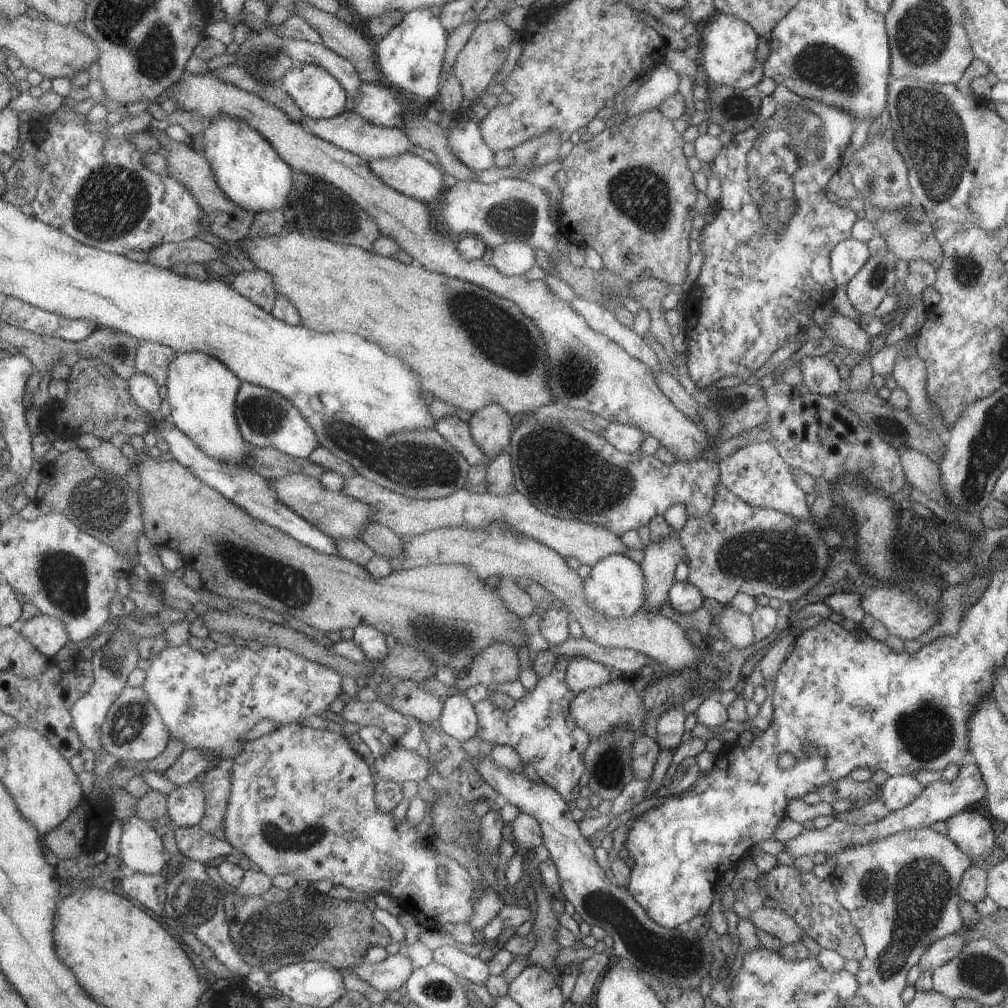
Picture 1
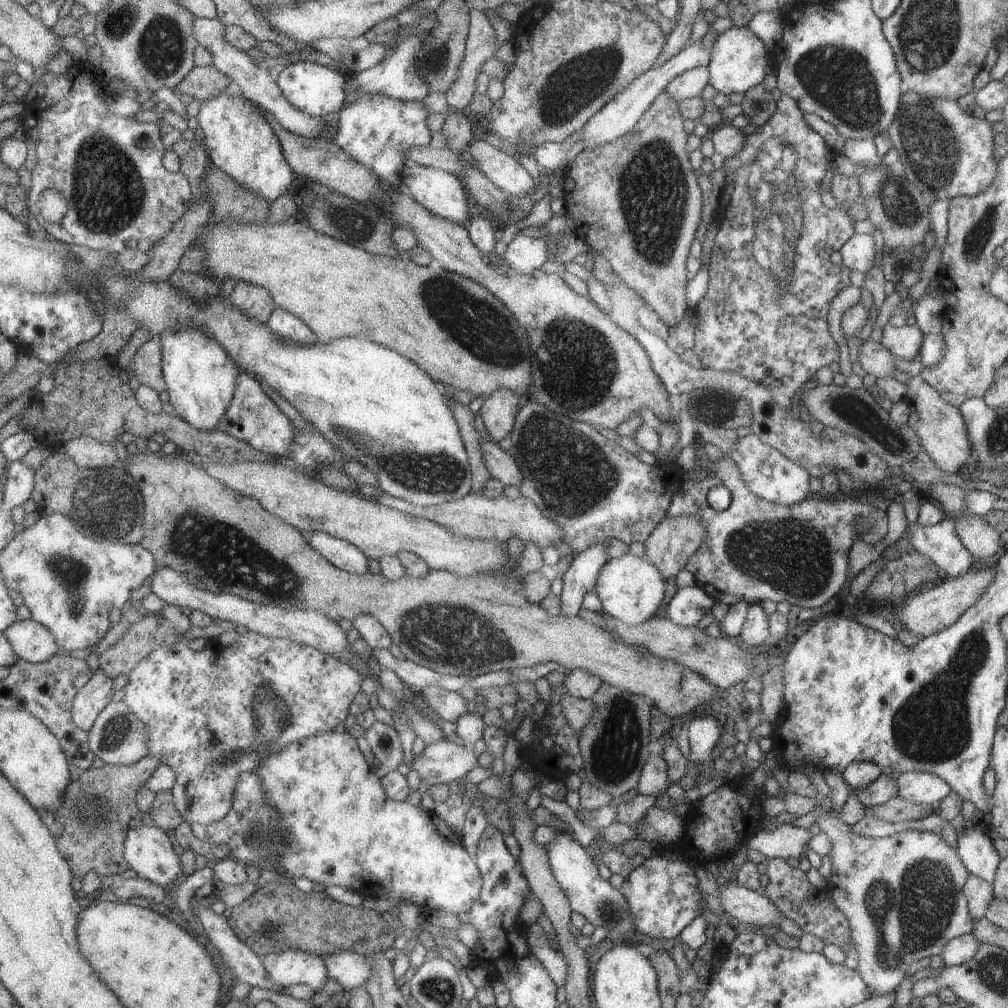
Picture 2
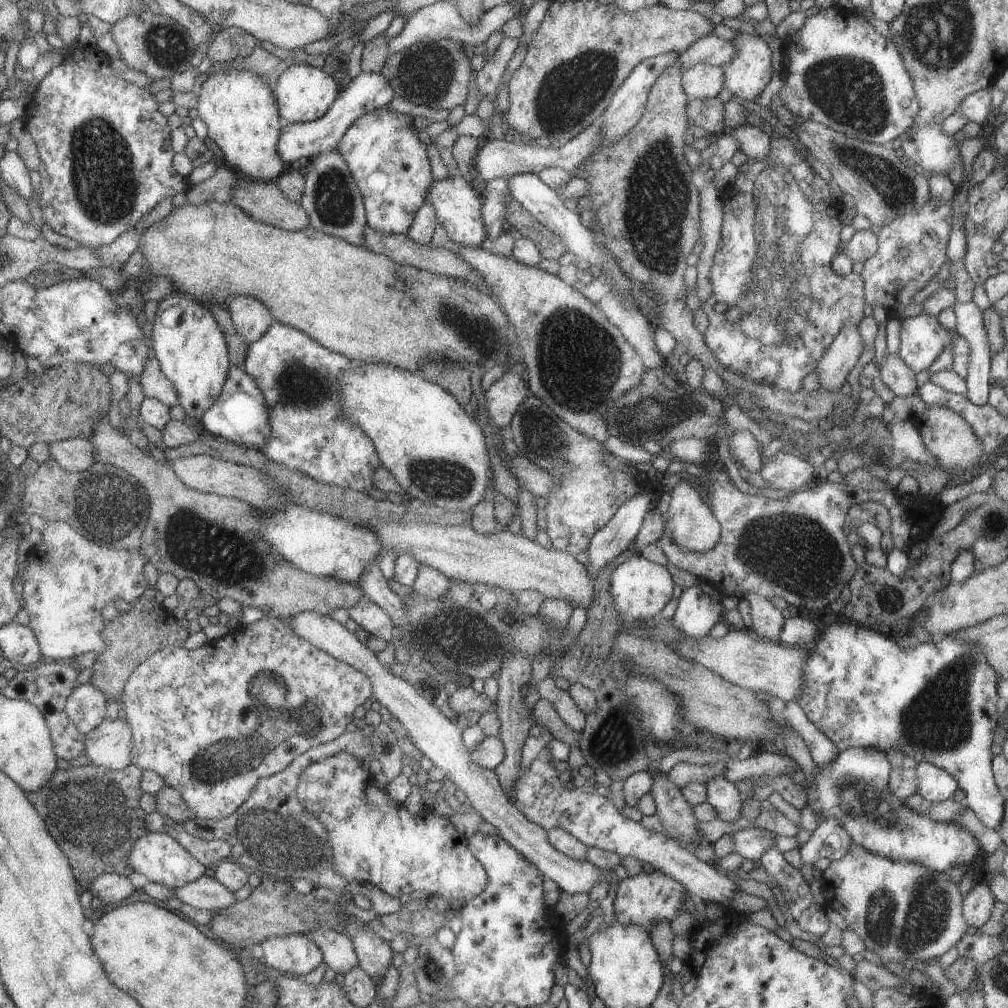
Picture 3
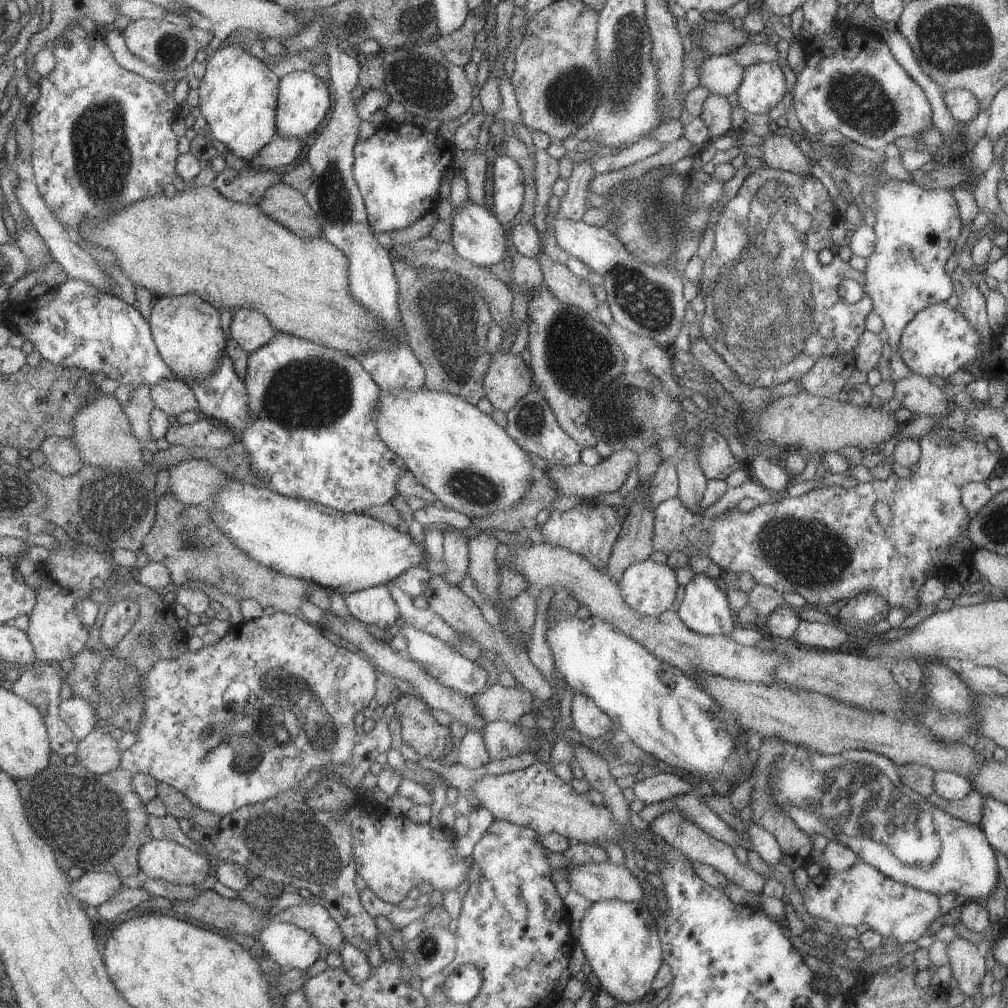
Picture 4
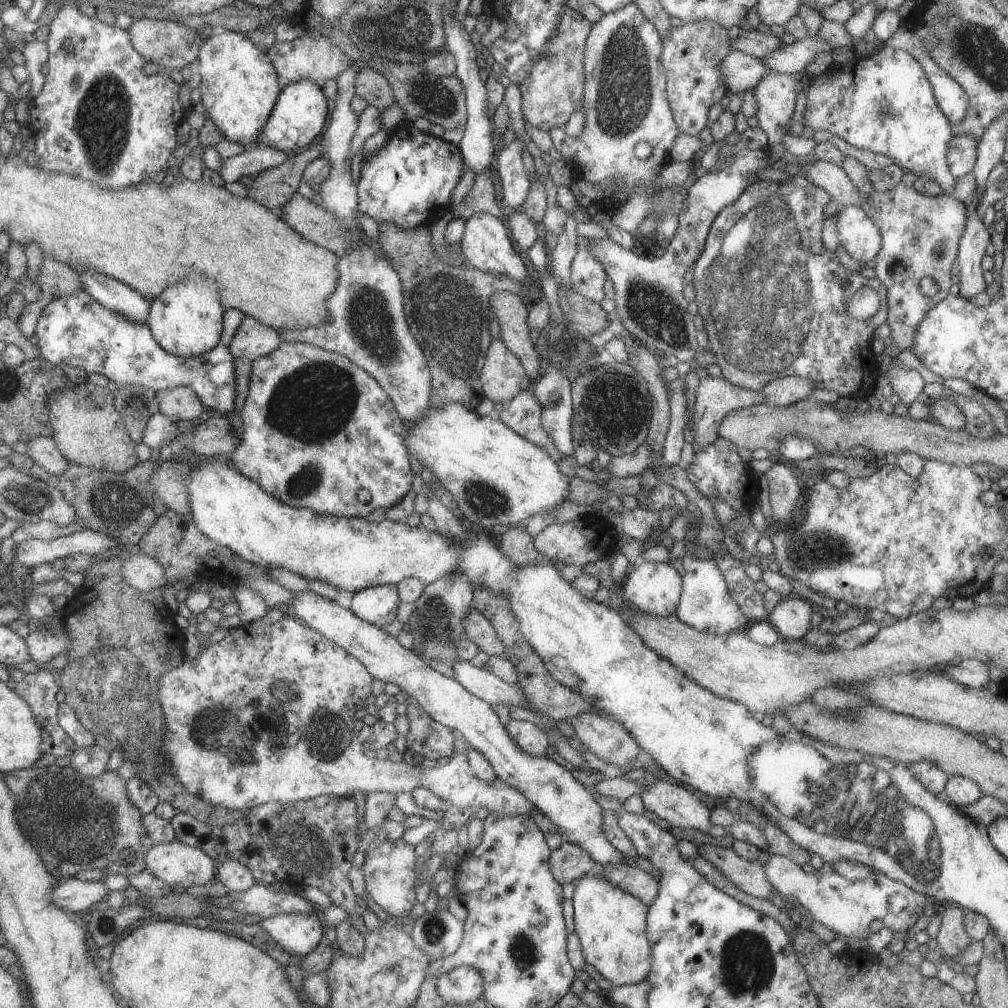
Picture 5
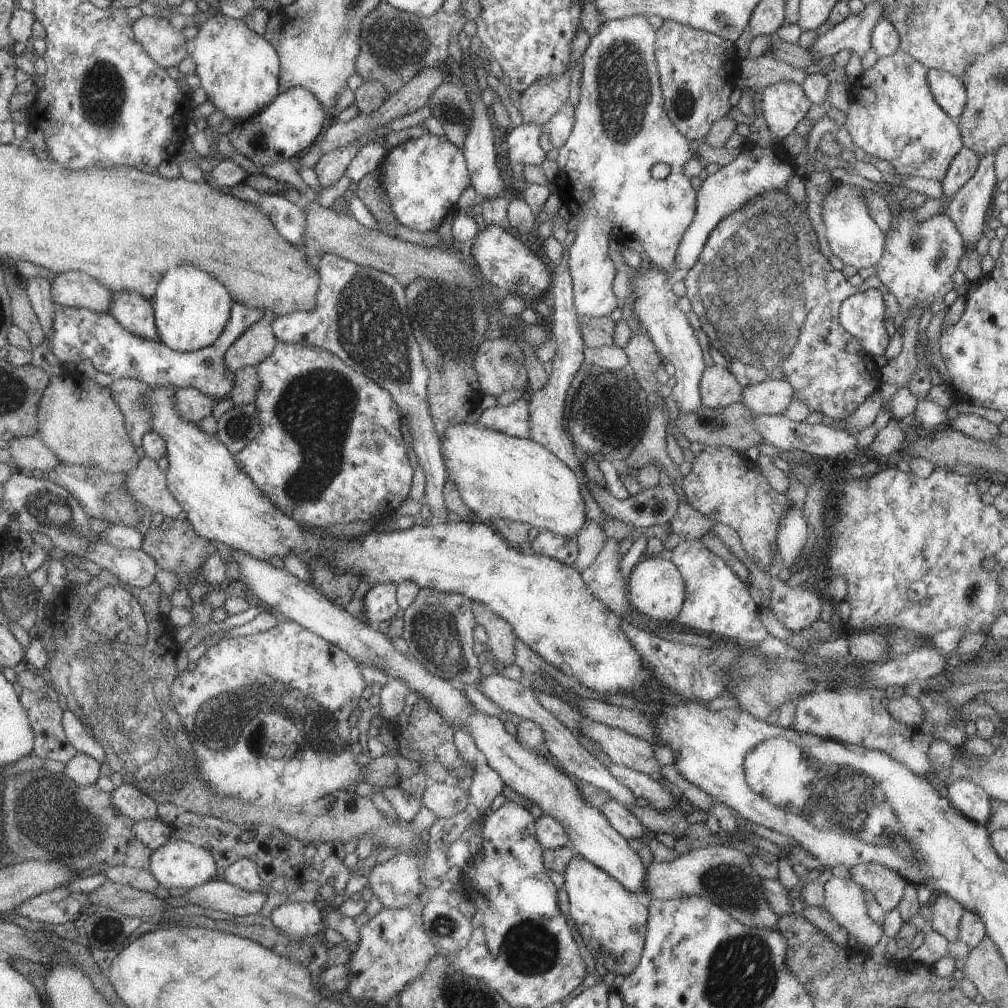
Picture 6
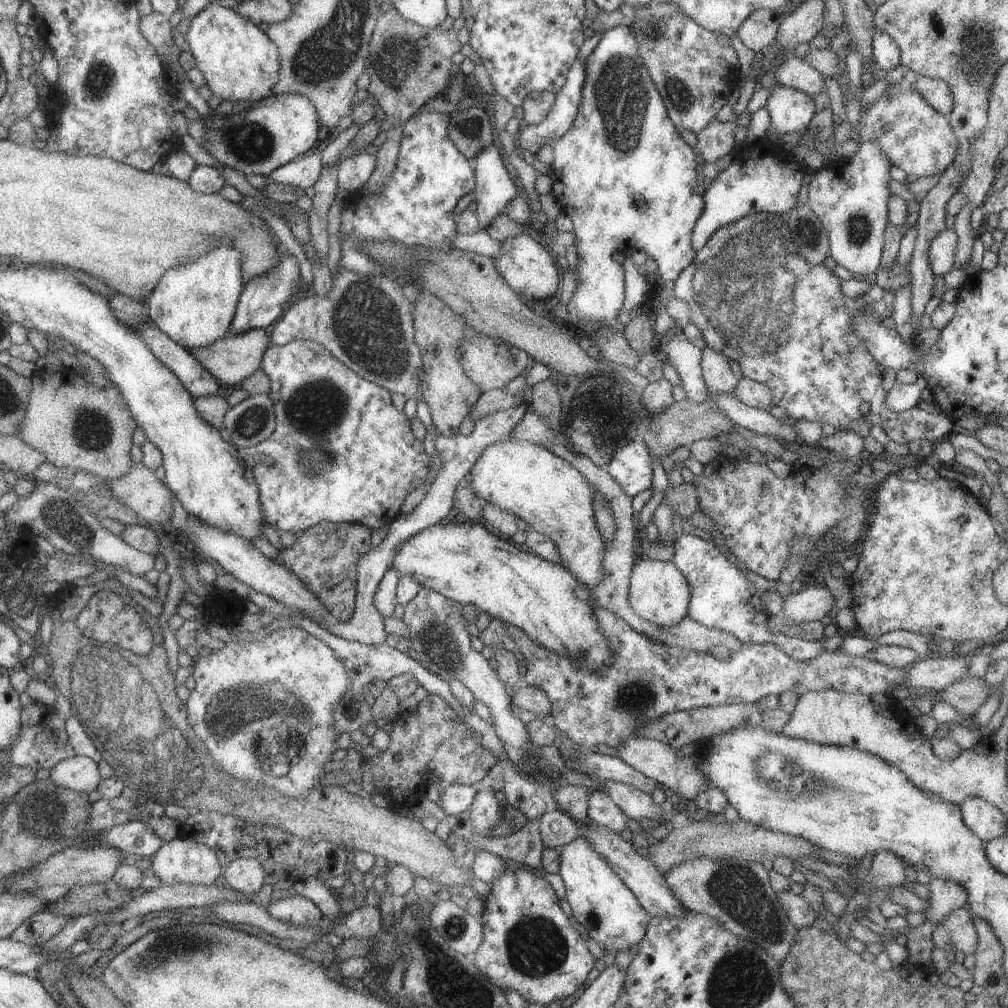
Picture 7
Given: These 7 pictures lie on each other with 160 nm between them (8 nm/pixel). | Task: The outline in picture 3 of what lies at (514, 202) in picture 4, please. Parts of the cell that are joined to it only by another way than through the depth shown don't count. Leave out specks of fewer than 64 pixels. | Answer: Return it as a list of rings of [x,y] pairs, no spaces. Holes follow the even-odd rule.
[[[506,178],[487,181],[482,195],[484,200],[480,208],[480,217],[484,224],[484,238],[489,243],[503,233],[501,224],[505,223],[505,205],[511,199],[506,190]]]

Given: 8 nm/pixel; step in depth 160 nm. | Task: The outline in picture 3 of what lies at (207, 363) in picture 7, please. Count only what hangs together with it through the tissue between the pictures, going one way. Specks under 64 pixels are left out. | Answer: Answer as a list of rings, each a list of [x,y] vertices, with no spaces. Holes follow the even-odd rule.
[[[233,295],[226,303],[233,328],[243,340],[257,340],[275,320],[271,311],[255,297]]]

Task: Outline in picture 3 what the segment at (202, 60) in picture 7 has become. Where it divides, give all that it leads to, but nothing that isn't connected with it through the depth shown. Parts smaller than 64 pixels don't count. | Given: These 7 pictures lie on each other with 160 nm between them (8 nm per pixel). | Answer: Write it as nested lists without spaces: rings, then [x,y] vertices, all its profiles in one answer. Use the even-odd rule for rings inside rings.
[[[230,70],[227,74],[209,72],[196,93],[197,116],[205,123],[207,136],[221,150],[225,164],[233,172],[252,181],[275,182],[288,169],[277,152],[282,121],[273,87],[268,85],[264,76],[245,70]]]

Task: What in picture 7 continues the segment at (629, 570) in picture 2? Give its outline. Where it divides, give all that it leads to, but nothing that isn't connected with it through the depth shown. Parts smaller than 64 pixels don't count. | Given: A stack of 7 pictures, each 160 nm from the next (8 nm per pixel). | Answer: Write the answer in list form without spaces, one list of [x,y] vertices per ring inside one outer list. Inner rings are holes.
[[[645,557],[636,560],[628,582],[628,599],[631,608],[642,619],[655,626],[670,627],[686,614],[690,590],[681,571],[671,561],[656,561]]]

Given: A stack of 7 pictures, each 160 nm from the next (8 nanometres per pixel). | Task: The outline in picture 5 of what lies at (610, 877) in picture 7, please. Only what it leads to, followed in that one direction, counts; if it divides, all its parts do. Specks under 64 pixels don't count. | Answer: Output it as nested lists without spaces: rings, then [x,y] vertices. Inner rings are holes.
[[[597,873],[583,874],[573,886],[574,932],[581,943],[586,965],[594,968],[612,986],[642,982],[651,966],[651,950],[645,936],[648,907],[635,896],[599,878]]]

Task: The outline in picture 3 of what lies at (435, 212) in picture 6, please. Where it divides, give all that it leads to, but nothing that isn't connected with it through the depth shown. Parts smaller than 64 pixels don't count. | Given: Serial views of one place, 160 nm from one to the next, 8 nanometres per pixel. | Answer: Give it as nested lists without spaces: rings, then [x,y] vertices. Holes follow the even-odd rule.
[[[387,105],[375,107],[350,122],[336,146],[360,190],[366,224],[380,233],[405,232],[432,181],[425,142],[417,138],[412,122],[413,117],[393,112]]]

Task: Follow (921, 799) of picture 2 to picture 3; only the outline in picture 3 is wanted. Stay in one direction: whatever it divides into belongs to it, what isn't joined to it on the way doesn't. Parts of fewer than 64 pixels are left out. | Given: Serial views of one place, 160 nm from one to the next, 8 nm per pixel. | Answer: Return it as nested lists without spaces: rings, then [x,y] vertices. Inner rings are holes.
[[[919,763],[914,768],[916,792],[926,801],[947,800],[957,790],[957,781],[944,770],[929,763]]]

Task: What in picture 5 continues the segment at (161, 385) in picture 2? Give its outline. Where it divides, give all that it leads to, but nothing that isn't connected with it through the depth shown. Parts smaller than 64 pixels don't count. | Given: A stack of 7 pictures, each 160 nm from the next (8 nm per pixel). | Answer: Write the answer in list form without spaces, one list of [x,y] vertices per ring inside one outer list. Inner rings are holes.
[[[187,386],[158,391],[156,400],[158,413],[163,414],[173,423],[198,418],[205,410],[195,392]]]

